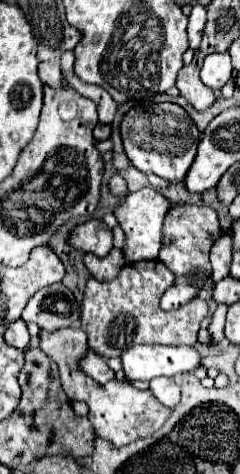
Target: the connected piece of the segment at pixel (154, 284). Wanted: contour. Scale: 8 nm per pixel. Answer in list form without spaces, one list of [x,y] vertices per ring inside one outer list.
[[[145,260],[125,264],[117,278],[99,282],[89,276],[85,296],[81,302],[81,328],[87,334],[89,348],[103,358],[121,356],[129,346],[135,344],[171,344],[171,346],[193,346],[207,304],[201,298],[193,298],[179,310],[165,312],[159,308],[161,294],[173,284],[173,274],[159,260]]]

